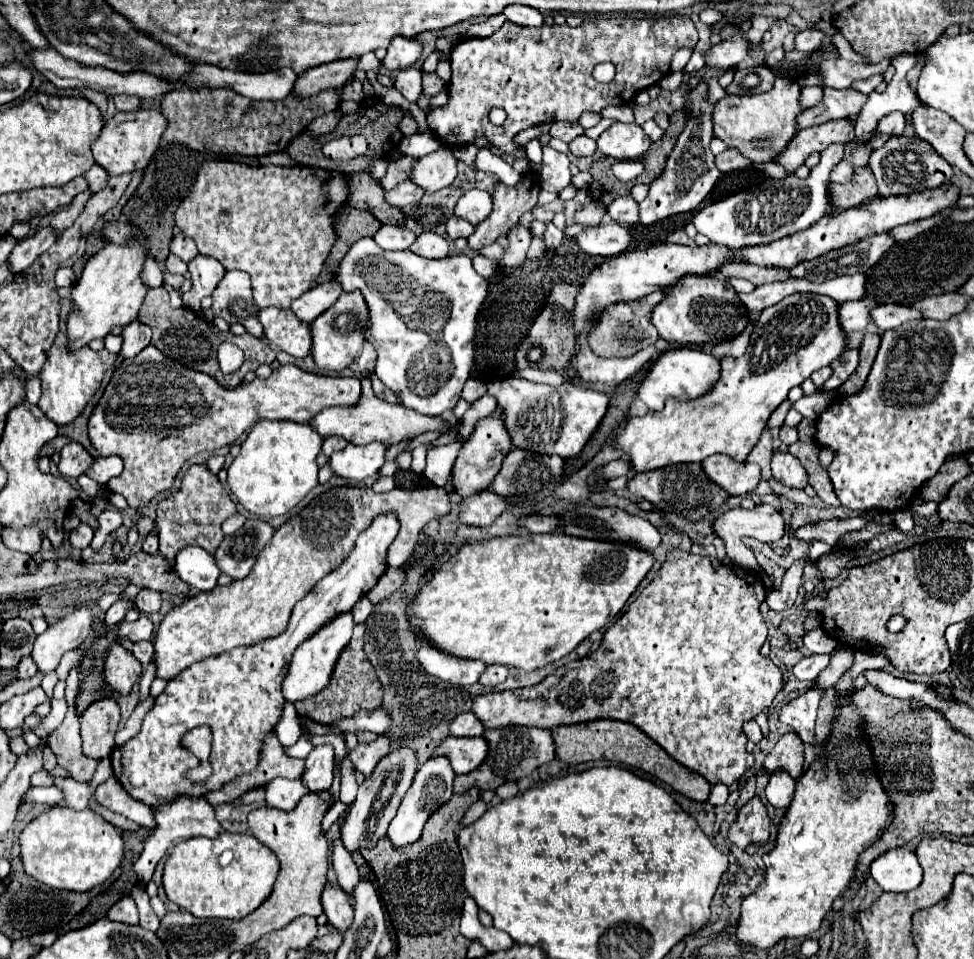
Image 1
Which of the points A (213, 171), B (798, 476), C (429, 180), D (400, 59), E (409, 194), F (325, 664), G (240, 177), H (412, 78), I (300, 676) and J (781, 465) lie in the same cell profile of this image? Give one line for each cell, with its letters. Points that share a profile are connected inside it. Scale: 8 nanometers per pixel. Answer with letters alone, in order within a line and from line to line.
A G
B J
C
D
E
F I
H

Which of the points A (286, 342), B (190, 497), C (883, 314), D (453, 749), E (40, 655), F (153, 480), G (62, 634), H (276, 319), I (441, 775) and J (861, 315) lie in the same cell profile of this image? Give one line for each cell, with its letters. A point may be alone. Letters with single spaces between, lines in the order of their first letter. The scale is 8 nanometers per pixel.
A H
B
C
D
E G
F
I
J

